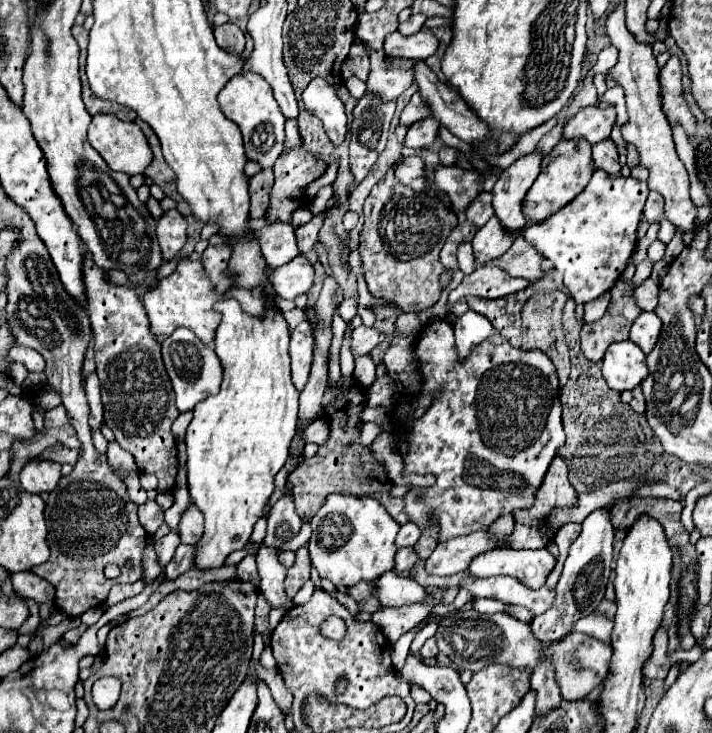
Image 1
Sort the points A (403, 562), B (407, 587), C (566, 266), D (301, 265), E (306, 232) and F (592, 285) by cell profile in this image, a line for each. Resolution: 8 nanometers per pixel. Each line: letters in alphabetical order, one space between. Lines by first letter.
A
B
C F
D
E

